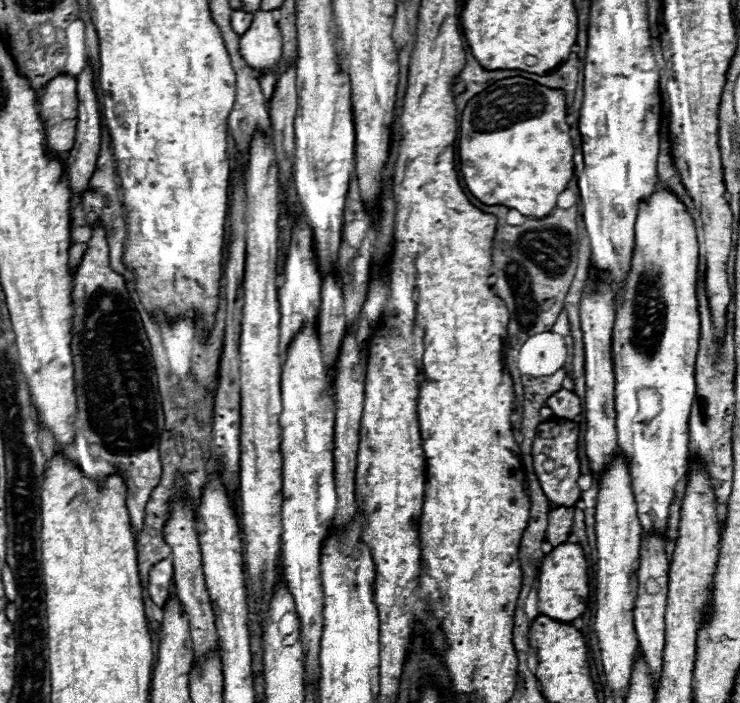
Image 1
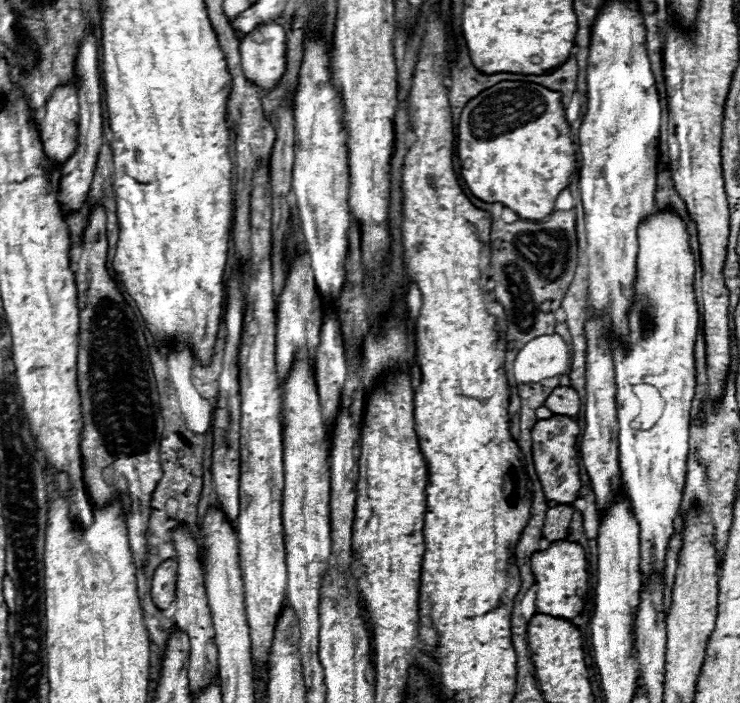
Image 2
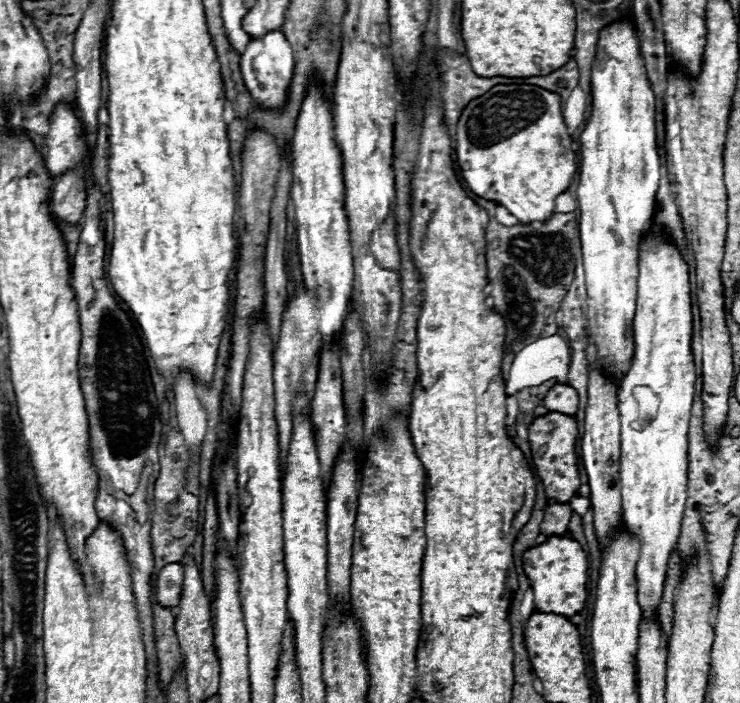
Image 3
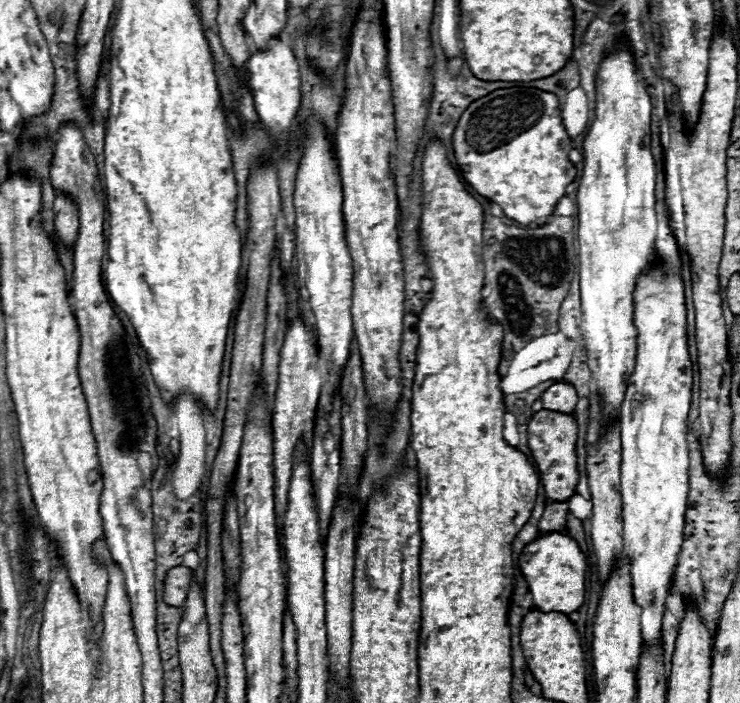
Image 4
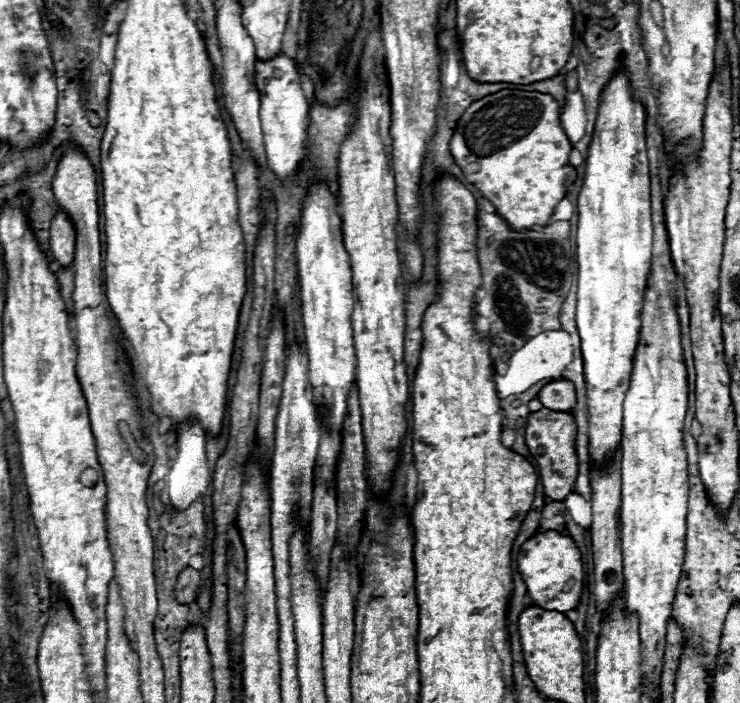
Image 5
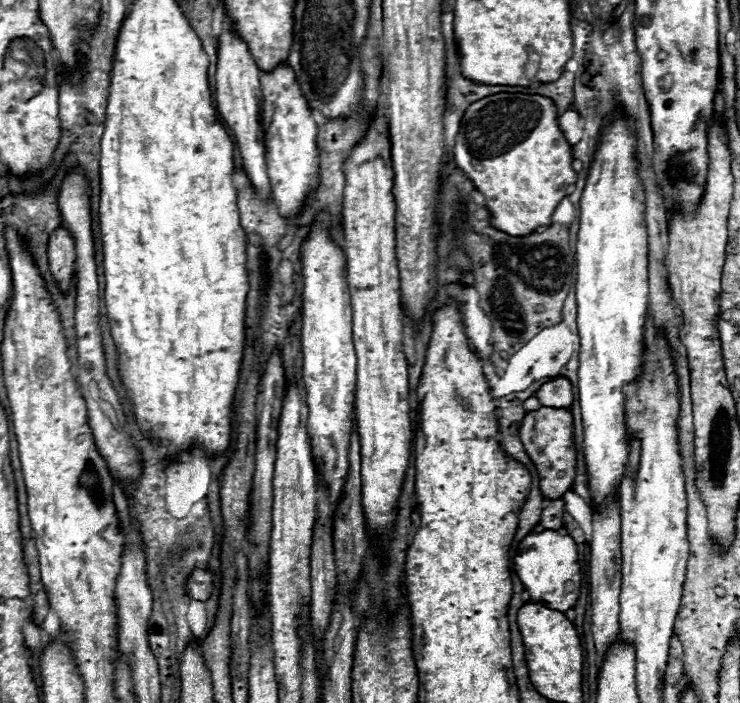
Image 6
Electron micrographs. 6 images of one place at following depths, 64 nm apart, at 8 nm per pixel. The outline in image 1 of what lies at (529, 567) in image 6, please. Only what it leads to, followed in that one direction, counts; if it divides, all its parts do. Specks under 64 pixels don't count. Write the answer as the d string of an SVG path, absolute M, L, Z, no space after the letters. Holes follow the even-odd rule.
M564 542L562 546L554 546L552 552L546 554L540 560L540 572L538 572L537 582L538 610L540 610L540 614L550 616L550 618L560 620L560 622L572 622L574 618L578 618L586 610L586 602L588 602L588 562L586 562L582 546L572 544L572 542Z

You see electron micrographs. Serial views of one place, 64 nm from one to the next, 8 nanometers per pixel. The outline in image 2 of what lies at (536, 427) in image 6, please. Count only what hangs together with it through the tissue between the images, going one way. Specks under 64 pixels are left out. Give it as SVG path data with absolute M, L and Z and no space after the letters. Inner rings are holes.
M552 414L546 420L536 420L532 428L532 458L536 466L536 474L542 482L542 490L548 500L556 500L558 504L570 504L580 496L580 470L578 470L578 440L580 428L570 416Z

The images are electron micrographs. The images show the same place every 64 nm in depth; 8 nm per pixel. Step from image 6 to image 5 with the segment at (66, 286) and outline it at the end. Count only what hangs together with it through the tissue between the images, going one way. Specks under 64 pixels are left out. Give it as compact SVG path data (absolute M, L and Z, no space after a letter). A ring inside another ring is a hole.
M62 210L50 226L50 256L58 268L70 268L74 262L74 228Z

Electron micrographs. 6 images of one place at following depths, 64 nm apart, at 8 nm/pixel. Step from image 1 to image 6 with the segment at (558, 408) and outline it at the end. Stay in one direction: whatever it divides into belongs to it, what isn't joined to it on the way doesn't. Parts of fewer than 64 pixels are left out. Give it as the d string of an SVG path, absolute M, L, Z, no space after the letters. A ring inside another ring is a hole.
M558 376L546 384L540 386L540 390L534 394L542 406L552 406L552 408L570 408L574 400L572 392L572 382L564 376Z

